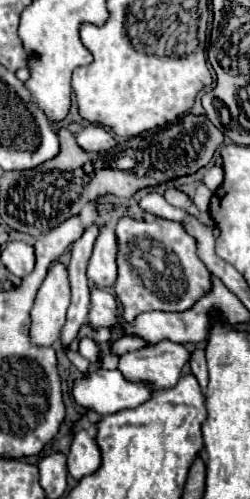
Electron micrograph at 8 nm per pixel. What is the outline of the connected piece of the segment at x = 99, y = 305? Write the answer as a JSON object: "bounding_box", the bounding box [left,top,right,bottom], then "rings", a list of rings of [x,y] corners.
{"bounding_box":[91,287,119,327],"rings":[[[93,287],[91,291],[91,325],[93,327],[113,327],[119,321],[117,313],[117,301],[115,297],[99,287]]]}

